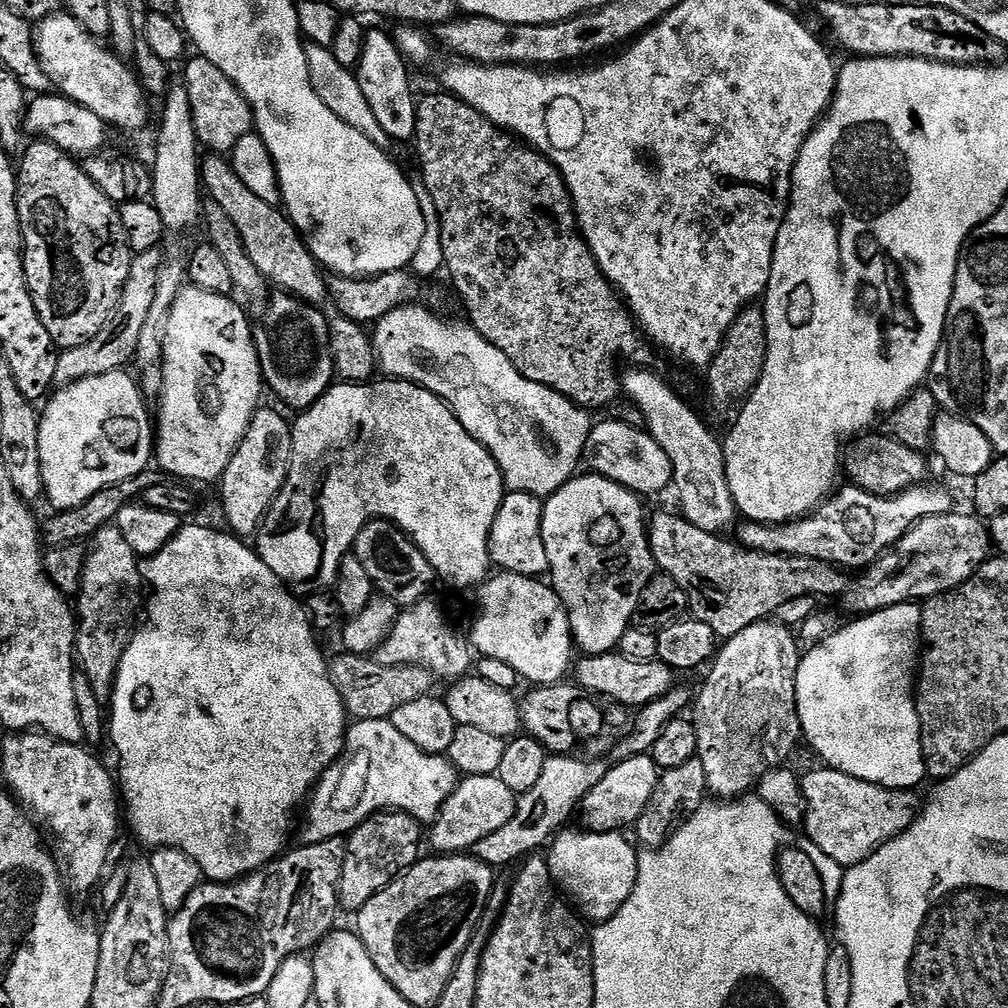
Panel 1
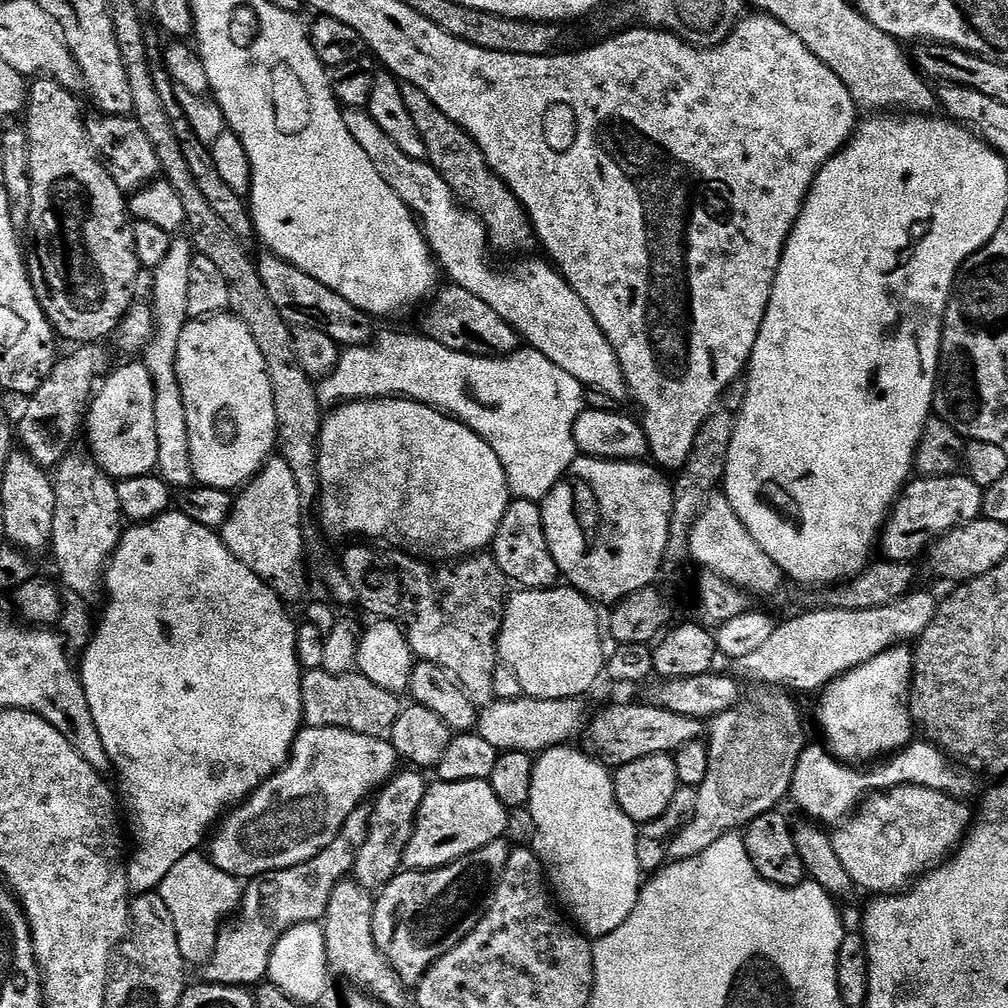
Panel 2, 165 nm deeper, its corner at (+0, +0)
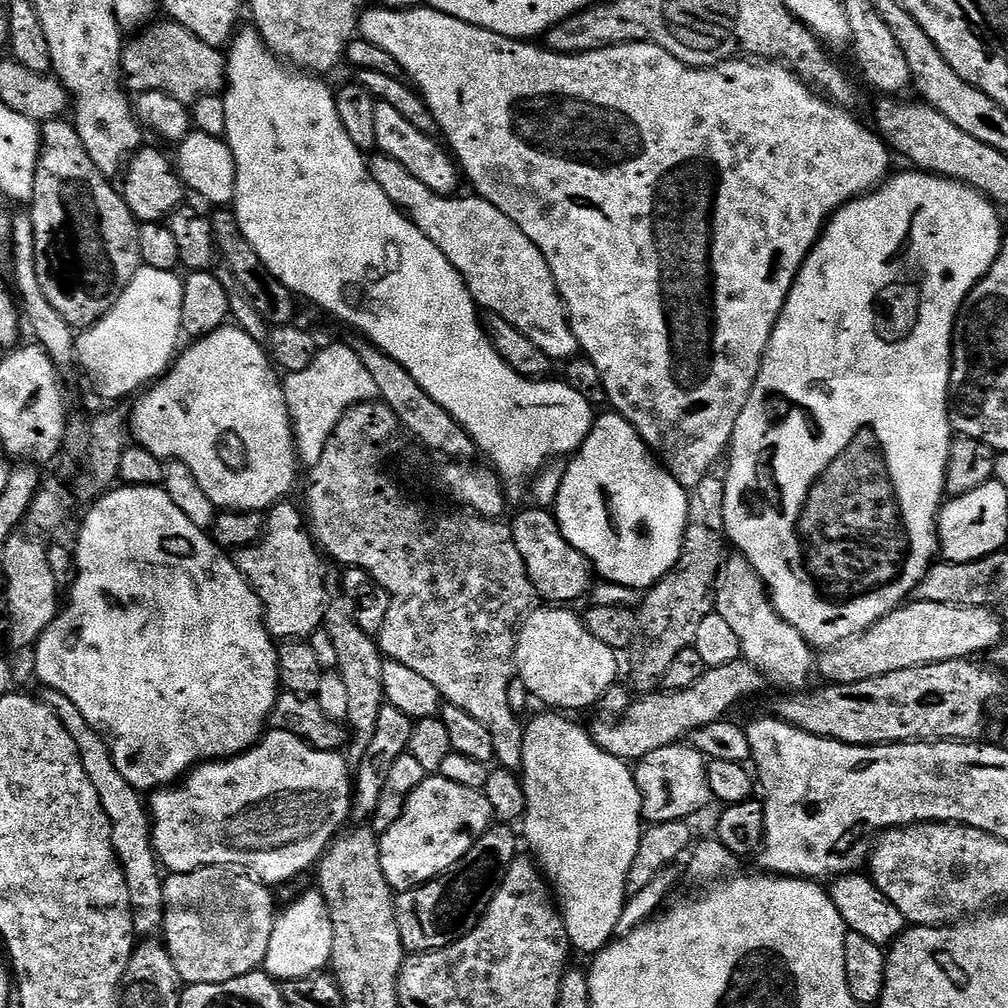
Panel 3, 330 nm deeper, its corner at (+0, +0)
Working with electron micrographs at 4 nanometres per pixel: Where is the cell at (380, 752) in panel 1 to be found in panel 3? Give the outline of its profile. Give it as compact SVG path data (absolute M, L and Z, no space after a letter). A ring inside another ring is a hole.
M272 730L263 738L256 741L256 745L237 756L230 756L222 760L209 760L201 762L191 769L179 782L162 788L155 789L151 793L150 819L152 821L152 846L156 850L156 858L169 873L193 872L199 868L218 866L219 868L231 868L243 870L251 874L257 880L268 886L284 884L295 876L300 876L308 867L315 865L327 850L329 844L336 839L338 833L350 820L350 805L354 800L354 776L350 771L350 764L339 751L327 752L310 746L302 738L298 738L293 732L281 732Z

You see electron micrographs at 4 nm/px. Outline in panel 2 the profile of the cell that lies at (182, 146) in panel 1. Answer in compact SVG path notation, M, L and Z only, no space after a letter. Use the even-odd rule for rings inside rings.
M187 238L173 239L172 245L166 253L166 258L162 261L162 266L158 266L151 273L152 300L150 299L150 307L152 309L154 331L152 337L148 340L148 347L143 349L142 352L142 363L146 370L149 371L150 378L153 379L154 388L154 427L158 442L158 460L155 471L160 479L165 480L169 486L176 490L189 487L194 480L192 459L190 458L190 426L186 422L186 404L182 398L182 390L176 373L178 342L182 338L182 330L190 322L186 310L186 293L190 283L190 262L193 255L194 249L191 240Z

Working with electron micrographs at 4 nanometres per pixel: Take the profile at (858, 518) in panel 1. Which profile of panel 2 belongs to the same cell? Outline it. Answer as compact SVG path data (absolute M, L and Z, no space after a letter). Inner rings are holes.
M967 474L954 476L926 476L913 479L904 485L892 515L884 523L878 541L883 559L912 562L920 551L936 543L950 530L961 528L982 516L984 489L978 487Z

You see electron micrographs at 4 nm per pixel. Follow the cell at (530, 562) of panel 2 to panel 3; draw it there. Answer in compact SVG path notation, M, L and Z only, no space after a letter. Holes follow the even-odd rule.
M531 506L511 521L514 546L526 562L530 582L536 587L537 597L552 606L572 606L575 600L589 595L594 584L594 569L581 552L574 550L560 529L560 523L547 508Z

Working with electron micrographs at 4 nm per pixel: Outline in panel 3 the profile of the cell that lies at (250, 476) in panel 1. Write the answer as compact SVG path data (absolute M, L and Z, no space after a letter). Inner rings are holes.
M289 502L267 509L264 537L251 548L241 548L234 559L264 608L264 624L277 641L303 641L325 623L330 611L325 557L310 533L306 516Z

